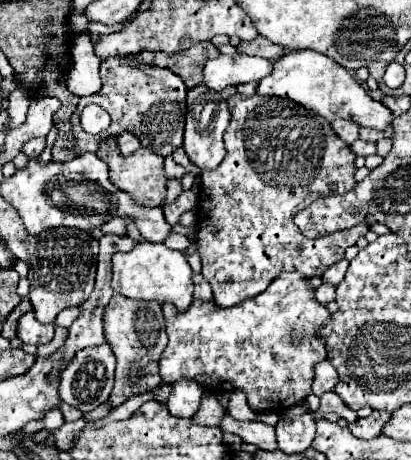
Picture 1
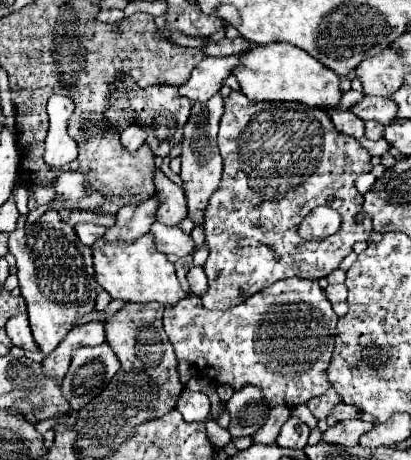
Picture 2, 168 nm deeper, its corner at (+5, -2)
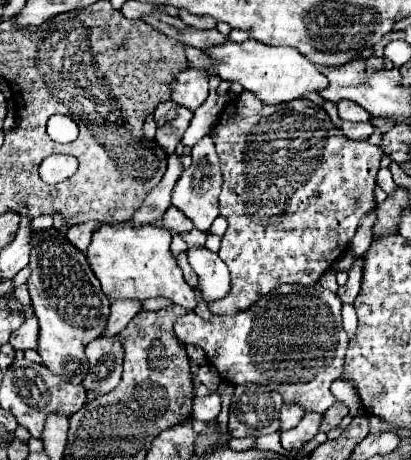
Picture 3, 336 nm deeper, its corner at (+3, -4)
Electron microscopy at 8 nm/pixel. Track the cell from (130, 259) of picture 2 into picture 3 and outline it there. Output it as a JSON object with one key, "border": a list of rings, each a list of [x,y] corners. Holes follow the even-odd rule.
{"border":[[[99,223],[93,231],[91,245],[85,253],[89,267],[101,281],[101,289],[109,299],[151,299],[169,297],[173,303],[195,309],[197,297],[195,289],[183,279],[179,265],[171,255],[171,233],[165,227],[155,225],[133,225],[125,223]]]}

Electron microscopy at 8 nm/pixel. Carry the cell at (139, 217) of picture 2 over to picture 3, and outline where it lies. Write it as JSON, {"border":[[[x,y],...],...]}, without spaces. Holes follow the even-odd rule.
{"border":[[[173,153],[169,157],[169,165],[167,165],[167,171],[163,175],[163,179],[159,181],[159,185],[155,189],[149,191],[149,195],[145,197],[141,209],[135,211],[135,215],[131,217],[131,221],[137,225],[141,223],[155,223],[163,217],[163,213],[167,211],[167,207],[171,205],[171,191],[177,183],[177,179],[181,177],[183,173],[183,163],[181,163],[181,157],[177,153]]]}

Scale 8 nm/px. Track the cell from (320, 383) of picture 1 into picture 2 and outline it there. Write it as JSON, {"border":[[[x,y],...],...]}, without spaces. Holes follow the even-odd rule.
{"border":[[[331,387],[331,389],[327,389],[327,393],[323,393],[323,395],[319,395],[319,397],[313,397],[307,405],[309,405],[311,413],[313,413],[317,419],[325,419],[339,401],[341,401],[341,397],[339,397],[337,391]]]}

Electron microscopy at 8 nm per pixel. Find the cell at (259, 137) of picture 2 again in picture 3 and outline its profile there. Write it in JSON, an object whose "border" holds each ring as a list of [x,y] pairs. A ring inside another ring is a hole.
{"border":[[[243,91],[223,107],[211,137],[223,175],[219,211],[229,221],[219,257],[229,267],[233,285],[225,299],[209,305],[213,315],[235,315],[245,311],[261,295],[267,295],[283,283],[317,283],[347,251],[361,217],[375,209],[373,189],[383,157],[381,147],[343,137],[325,109],[311,101],[295,99],[279,105],[265,105],[249,91]]]}

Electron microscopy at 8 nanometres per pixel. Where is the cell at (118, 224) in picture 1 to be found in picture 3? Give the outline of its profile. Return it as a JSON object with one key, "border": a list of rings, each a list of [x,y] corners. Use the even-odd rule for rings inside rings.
{"border":[[[87,221],[87,223],[83,223],[83,225],[69,227],[69,229],[67,229],[67,239],[69,239],[69,243],[73,243],[79,251],[85,253],[87,247],[89,247],[89,243],[91,243],[91,233],[95,231],[95,227],[97,227],[95,221]]]}

